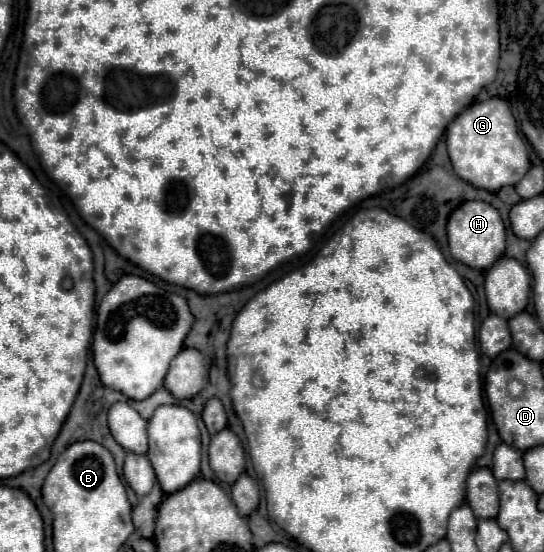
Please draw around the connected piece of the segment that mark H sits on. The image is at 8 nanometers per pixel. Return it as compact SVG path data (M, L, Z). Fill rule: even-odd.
M472 200L458 206L448 218L446 232L448 232L448 246L452 258L478 270L490 268L502 256L506 246L506 230L500 214L496 212L496 208L492 208L482 200Z

